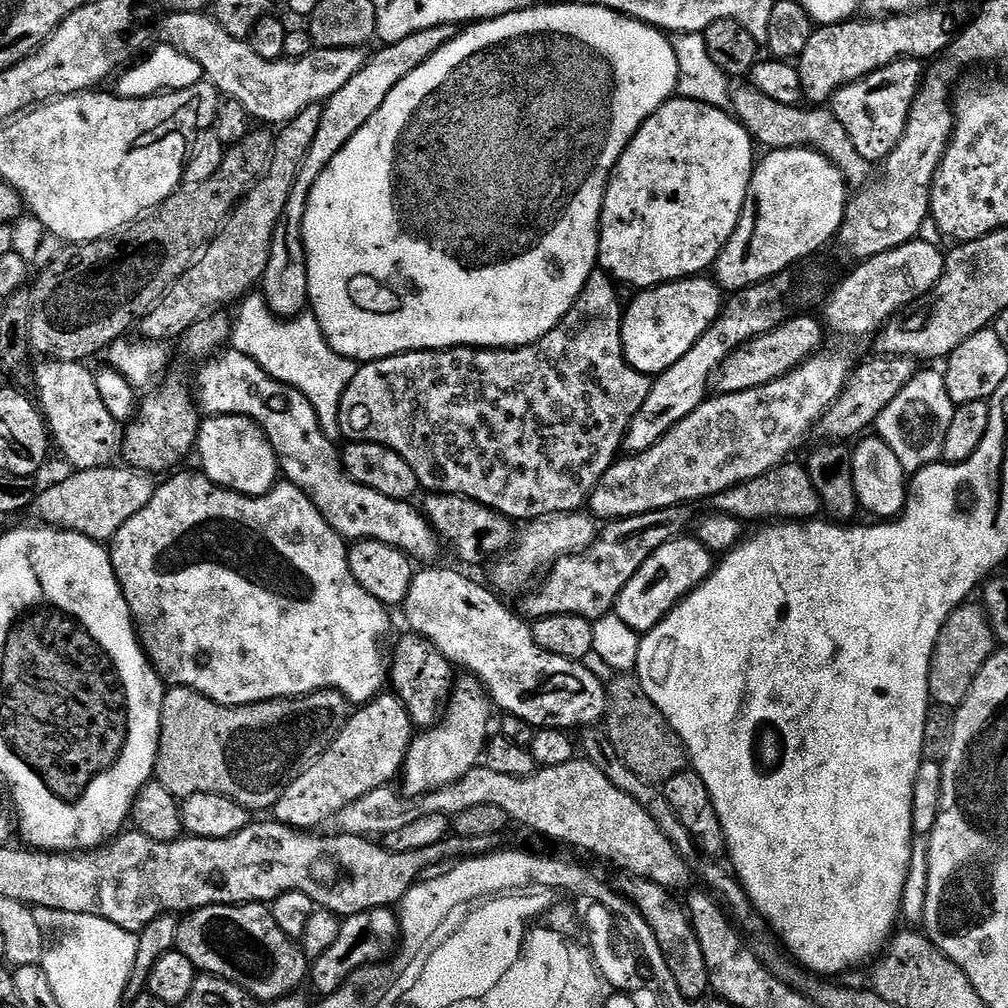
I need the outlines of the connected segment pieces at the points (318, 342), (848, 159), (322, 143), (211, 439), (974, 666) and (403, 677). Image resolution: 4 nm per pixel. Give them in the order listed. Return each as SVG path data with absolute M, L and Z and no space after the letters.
M253 290L239 301L240 313L234 320L235 351L254 357L259 364L267 366L267 370L275 380L296 388L312 403L312 408L320 420L320 429L328 435L329 440L336 442L341 439L340 423L338 422L338 406L350 378L354 378L357 361L338 354L322 334L319 324L312 322L305 330L308 340L296 340L300 336L292 322L285 323L281 317L269 308L263 295Z
M748 82L737 83L731 89L731 103L730 111L737 120L740 121L745 130L751 134L753 141L757 145L765 144L764 148L771 150L777 148L807 148L816 149L830 162L837 165L841 172L849 181L856 180L863 174L866 169L866 164L861 160L858 151L852 148L852 139L846 134L842 124L835 118L835 114L824 106L803 106L783 105L782 102L776 102L770 98L768 94L763 93L762 90L753 88Z
M438 25L436 28L424 29L421 32L410 34L409 37L396 41L393 44L385 43L381 52L376 52L365 59L364 65L357 73L333 96L323 101L320 114L320 125L314 134L314 140L308 147L308 156L314 162L327 162L342 150L346 141L364 125L369 118L382 106L386 94L406 76L413 72L417 65L437 52L442 45L451 40L454 35L449 25Z
M210 416L200 425L195 451L200 452L200 464L205 476L209 476L219 488L229 488L244 496L261 496L278 482L276 455L266 434L250 418L245 416Z
M970 604L958 607L939 630L938 638L932 646L927 678L929 699L935 705L938 703L953 707L960 698L958 686L963 687L969 683L995 651L996 642L992 634L987 632L985 617L978 610L977 612Z
M407 634L396 644L396 653L390 656L390 684L394 687L395 695L399 696L404 707L408 710L408 717L412 719L413 725L417 729L423 730L432 727L436 723L442 712L442 705L447 701L454 687L454 671L453 665L450 663L449 657L439 652L439 647L433 646L429 641L421 639L415 634Z

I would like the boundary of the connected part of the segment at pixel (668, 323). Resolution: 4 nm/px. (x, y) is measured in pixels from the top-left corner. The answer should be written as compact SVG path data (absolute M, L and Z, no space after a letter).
M704 274L689 276L687 280L671 280L669 284L637 291L633 296L636 297L632 305L629 308L627 305L622 312L620 341L631 368L653 378L685 356L722 311L722 289Z

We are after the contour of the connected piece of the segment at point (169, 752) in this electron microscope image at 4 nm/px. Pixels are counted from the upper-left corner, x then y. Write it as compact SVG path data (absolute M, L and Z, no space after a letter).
M169 687L164 693L164 701L160 707L160 745L156 755L156 770L154 773L158 783L174 797L183 798L190 794L205 792L206 794L218 794L238 802L243 808L255 810L255 808L271 809L277 802L278 798L284 792L285 786L299 776L313 760L316 760L327 748L332 737L339 732L345 720L350 715L350 705L347 700L338 692L325 690L322 692L311 692L305 696L284 696L281 700L263 700L257 704L239 704L238 706L226 706L206 698L200 692L195 692L189 688Z

